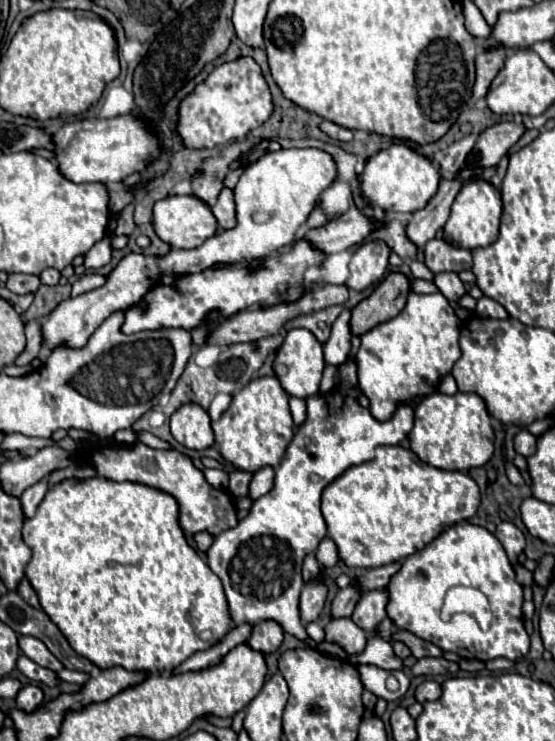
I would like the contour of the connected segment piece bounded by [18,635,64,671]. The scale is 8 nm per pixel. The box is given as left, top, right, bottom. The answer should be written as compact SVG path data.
M22 635L22 637L18 637L18 643L20 643L22 653L28 655L32 661L40 663L40 667L48 667L48 669L52 669L52 671L60 671L60 669L64 667L64 665L48 651L48 647L46 647L40 639Z

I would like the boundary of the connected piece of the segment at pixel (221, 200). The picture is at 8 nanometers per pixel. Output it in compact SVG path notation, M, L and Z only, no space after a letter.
M224 187L218 195L216 205L212 207L212 215L218 219L218 225L222 229L230 229L236 225L236 217L234 217L234 197L232 197L232 189Z

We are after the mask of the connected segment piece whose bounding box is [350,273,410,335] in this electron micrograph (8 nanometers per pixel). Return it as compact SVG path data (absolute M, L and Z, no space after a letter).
M390 273L370 297L360 301L352 309L350 331L352 335L364 335L366 331L374 329L380 323L394 319L410 293L410 281L400 273Z

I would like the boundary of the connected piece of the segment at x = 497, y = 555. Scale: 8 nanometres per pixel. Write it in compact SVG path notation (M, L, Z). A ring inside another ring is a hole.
M456 523L448 531L440 533L432 543L424 549L416 551L404 559L402 569L390 579L388 585L390 603L386 607L388 617L394 621L398 629L406 629L418 635L424 641L434 643L442 651L458 653L464 659L480 659L490 661L496 657L506 659L520 659L530 651L530 637L524 631L522 621L522 587L514 579L514 569L506 557L502 543L484 527L470 525L470 523ZM452 587L474 587L480 589L490 605L492 605L492 627L482 631L480 627L466 627L466 615L452 617L450 623L440 619L442 605L432 603L432 593L446 595Z

